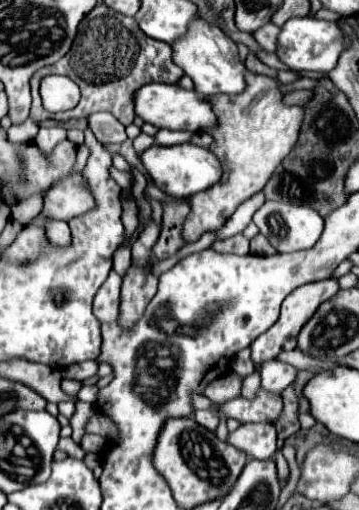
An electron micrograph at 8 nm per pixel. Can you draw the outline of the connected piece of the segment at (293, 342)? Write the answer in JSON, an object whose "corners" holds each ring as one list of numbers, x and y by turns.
{"corners":[[329,278,329,280,321,280,321,282,305,284,305,286,297,288,293,294,289,294,289,296,283,300,279,320,251,344,251,358,253,358,253,362,273,360,279,352,297,348,297,332,303,328,303,324,313,316,313,312,315,312,325,300,329,300,331,296,337,294,337,290,339,290,337,280,335,280,335,278]]}

